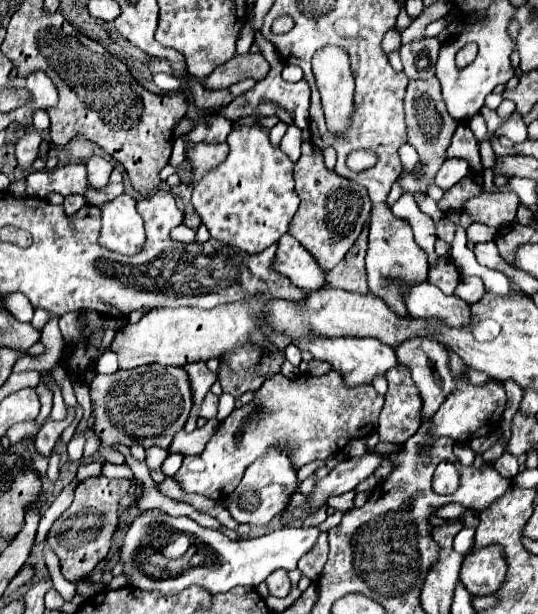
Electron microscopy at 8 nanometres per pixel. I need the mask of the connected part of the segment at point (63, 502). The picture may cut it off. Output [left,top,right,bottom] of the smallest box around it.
[31,481,77,551]

